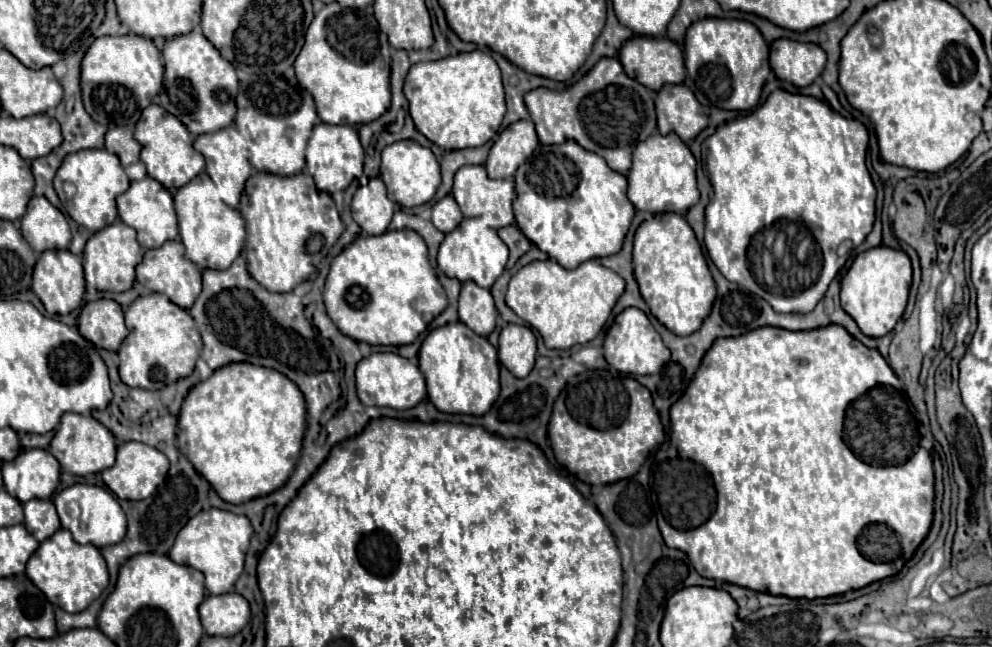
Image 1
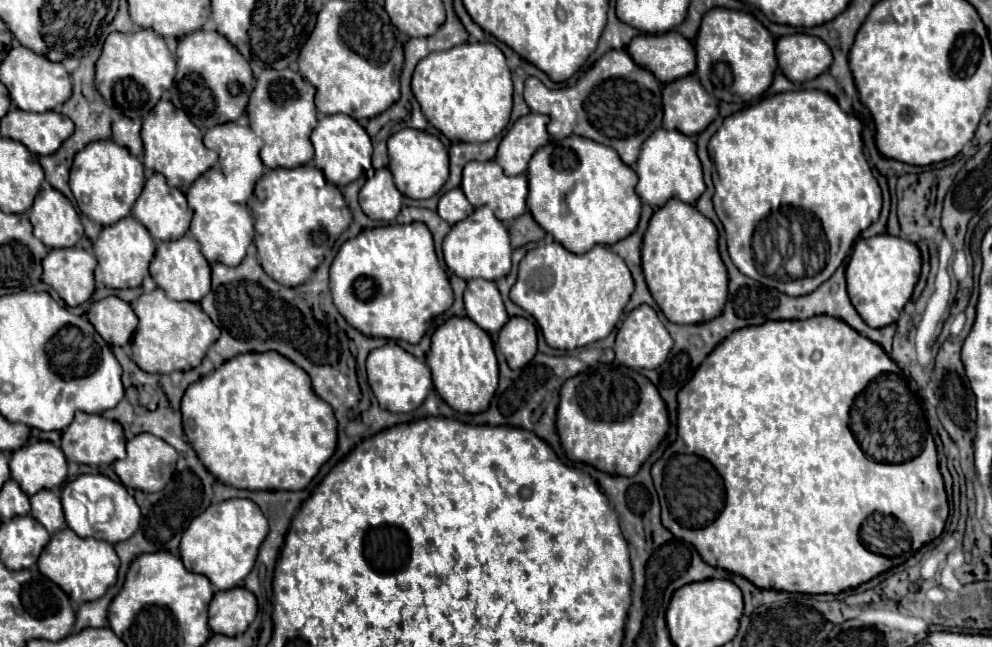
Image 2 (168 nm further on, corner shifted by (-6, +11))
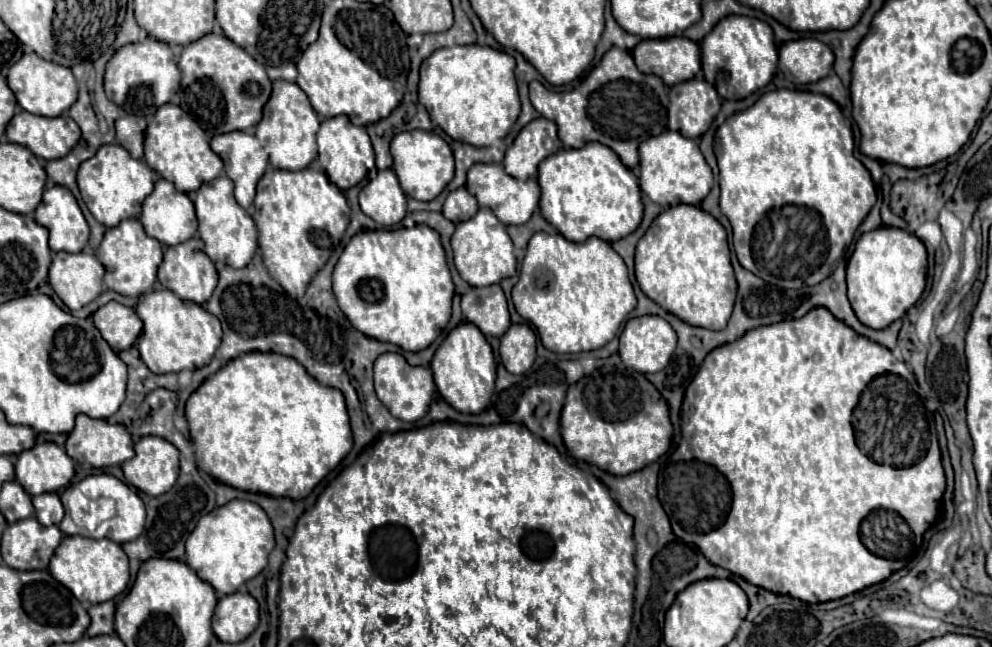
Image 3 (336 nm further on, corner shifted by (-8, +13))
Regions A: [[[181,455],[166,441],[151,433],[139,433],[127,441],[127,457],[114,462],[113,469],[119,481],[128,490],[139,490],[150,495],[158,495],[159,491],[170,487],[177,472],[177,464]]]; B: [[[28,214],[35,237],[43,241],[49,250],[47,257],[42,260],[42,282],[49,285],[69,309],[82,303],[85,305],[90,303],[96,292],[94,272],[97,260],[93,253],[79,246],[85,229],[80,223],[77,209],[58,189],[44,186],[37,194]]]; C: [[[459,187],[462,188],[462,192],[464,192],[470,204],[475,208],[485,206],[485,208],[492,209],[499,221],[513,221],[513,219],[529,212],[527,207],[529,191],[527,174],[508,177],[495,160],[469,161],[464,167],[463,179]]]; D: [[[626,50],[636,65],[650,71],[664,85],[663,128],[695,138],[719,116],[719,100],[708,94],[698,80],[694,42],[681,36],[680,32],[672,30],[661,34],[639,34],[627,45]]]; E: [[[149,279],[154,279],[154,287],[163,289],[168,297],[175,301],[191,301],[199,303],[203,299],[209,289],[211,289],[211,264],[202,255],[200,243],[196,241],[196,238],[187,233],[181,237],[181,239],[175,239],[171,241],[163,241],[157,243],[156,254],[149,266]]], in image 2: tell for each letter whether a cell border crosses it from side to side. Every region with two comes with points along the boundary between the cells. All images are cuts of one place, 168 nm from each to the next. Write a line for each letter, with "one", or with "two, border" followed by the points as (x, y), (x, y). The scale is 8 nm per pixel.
A: one
B: two, border (78, 246), (52, 248), (49, 250)
C: one
D: two, border (695, 73), (681, 76), (664, 85)
E: one

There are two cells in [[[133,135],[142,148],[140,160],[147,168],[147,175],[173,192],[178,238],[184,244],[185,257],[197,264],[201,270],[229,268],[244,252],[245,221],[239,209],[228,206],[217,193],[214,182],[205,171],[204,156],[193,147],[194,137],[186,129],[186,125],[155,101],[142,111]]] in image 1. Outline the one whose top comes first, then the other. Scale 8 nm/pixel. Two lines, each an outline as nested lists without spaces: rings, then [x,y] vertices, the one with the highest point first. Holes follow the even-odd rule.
[[[157,101],[142,111],[142,116],[133,129],[133,135],[142,148],[140,160],[147,168],[147,175],[158,180],[168,191],[175,192],[183,184],[188,184],[194,176],[205,171],[205,159],[193,147],[193,135],[178,117],[167,112]]]
[[[206,171],[200,172],[181,188],[173,192],[173,202],[178,220],[179,239],[185,247],[185,257],[199,269],[223,270],[229,268],[243,254],[246,225],[238,208],[228,206]]]

